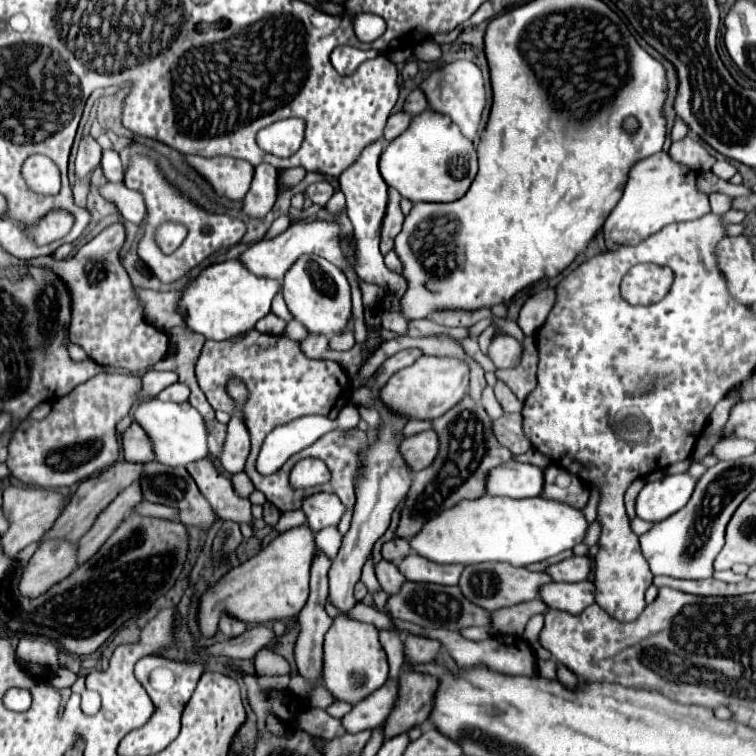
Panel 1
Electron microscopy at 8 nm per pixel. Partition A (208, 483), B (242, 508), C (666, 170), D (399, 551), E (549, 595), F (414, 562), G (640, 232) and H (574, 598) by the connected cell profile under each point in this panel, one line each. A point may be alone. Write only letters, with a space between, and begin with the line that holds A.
A B
C G
D
E H
F

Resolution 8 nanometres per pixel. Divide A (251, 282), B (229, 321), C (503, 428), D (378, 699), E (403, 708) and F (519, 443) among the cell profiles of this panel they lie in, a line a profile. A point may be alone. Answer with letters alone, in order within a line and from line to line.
A B
C F
D
E

